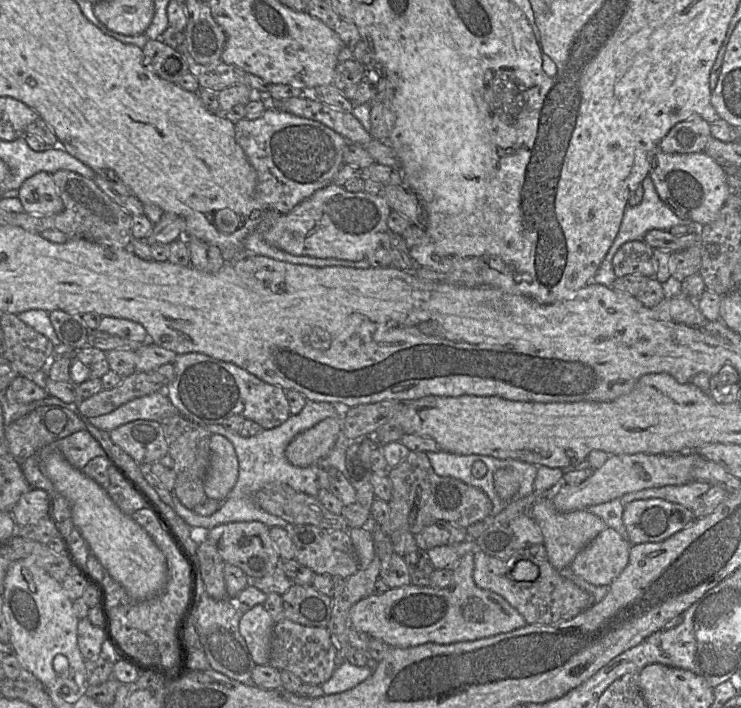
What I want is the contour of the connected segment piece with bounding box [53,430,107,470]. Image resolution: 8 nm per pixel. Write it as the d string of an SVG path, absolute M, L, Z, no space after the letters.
M81 430L68 437L53 442L65 459L76 469L82 470L92 459L107 457L98 441L87 431Z

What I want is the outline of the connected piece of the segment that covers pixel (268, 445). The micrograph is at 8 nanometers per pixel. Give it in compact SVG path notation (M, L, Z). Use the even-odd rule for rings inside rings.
M307 400L298 414L290 415L280 426L272 429L262 429L258 434L251 437L243 437L239 433L230 432L226 430L222 424L207 424L202 426L212 434L219 434L226 437L232 443L239 462L238 479L227 498L223 501L221 508L210 516L200 516L193 510L187 509L182 505L176 495L172 495L173 510L192 529L202 533L221 524L245 521L259 521L269 528L278 526L286 528L289 531L291 525L288 522L256 506L252 501L252 495L269 483L283 483L298 492L317 497L319 492L318 472L320 469L334 467L347 477L345 465L347 442L342 436L337 440L335 446L327 456L319 459L308 467L301 468L293 466L285 457L287 445L297 434L313 427L326 418L342 418L342 411L343 410L336 409L333 404L328 402Z

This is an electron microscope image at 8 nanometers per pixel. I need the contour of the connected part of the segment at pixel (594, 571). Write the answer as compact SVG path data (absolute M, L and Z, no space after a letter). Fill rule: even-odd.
M607 527L569 564L571 571L595 586L609 586L628 563L630 543Z

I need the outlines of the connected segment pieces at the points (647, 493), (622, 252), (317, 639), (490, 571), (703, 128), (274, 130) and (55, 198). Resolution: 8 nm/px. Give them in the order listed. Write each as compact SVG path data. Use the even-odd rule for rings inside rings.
M690 481L683 485L667 485L657 488L647 488L623 495L620 501L623 505L636 500L657 498L679 504L692 511L697 500L710 488L704 482Z
M643 240L624 243L617 250L612 260L616 277L640 274L646 278L654 278L653 250L654 249Z
M284 619L276 623L272 631L269 664L279 671L289 671L304 684L321 685L328 681L336 670L336 648L327 628L306 627Z
M527 549L520 550L509 558L495 558L482 551L475 551L473 580L485 590L502 596L525 619L527 624L550 625L568 620L593 605L591 595L563 577L547 559L537 559L531 556ZM519 561L529 561L539 569L539 575L534 581L515 581L510 578L511 571Z
M695 116L674 125L658 146L665 153L703 152L711 137L710 123Z
M269 102L260 118L243 118L235 123L235 140L257 173L256 200L267 210L275 210L281 214L290 212L314 192L333 183L334 177L344 165L343 151L348 143L343 136L324 124L290 114L269 105Z
M38 172L26 179L18 190L24 211L33 215L53 215L63 211L64 205L53 177Z

